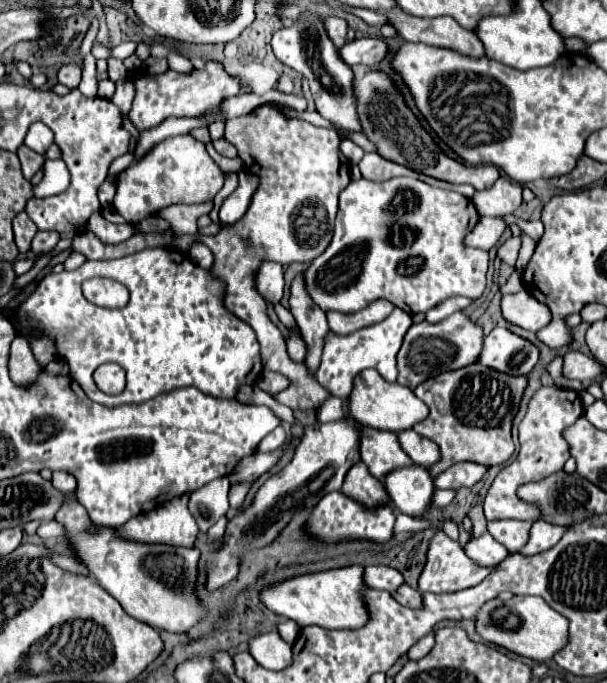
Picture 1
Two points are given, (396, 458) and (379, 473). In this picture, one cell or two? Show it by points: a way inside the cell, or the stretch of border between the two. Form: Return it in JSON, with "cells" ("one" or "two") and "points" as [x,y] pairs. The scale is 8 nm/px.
{"cells":"one","points":[[388,466]]}

